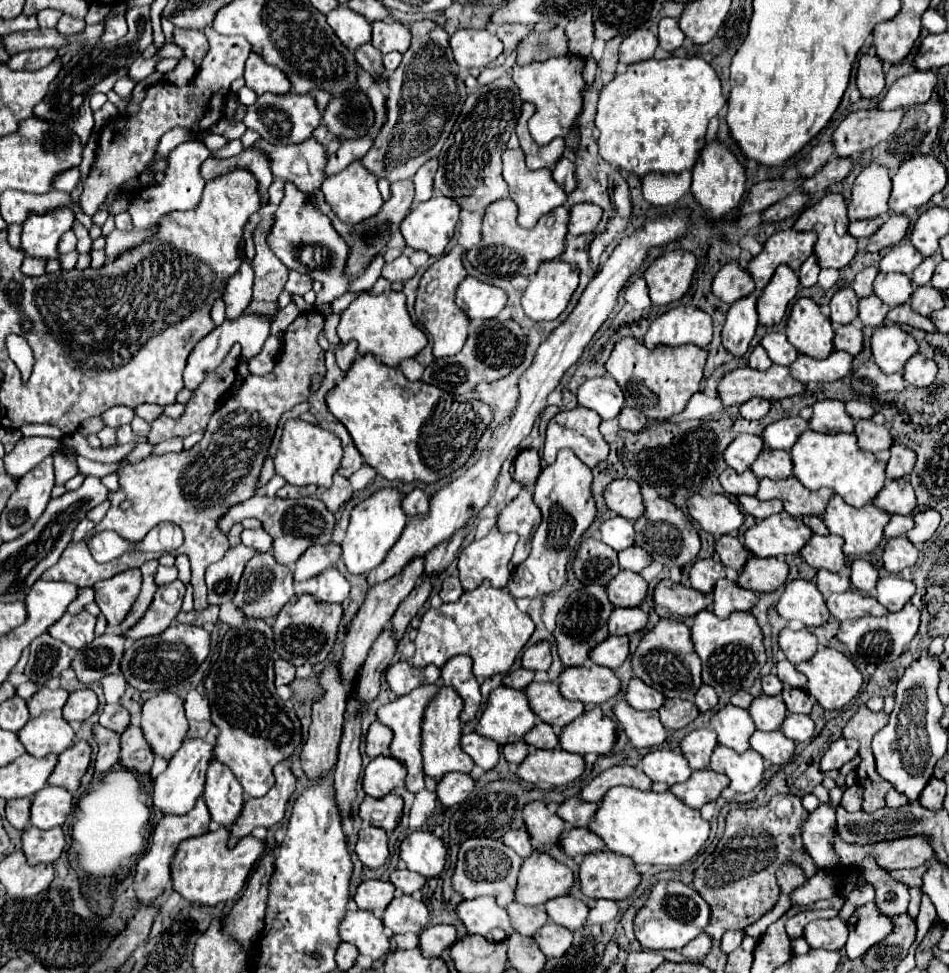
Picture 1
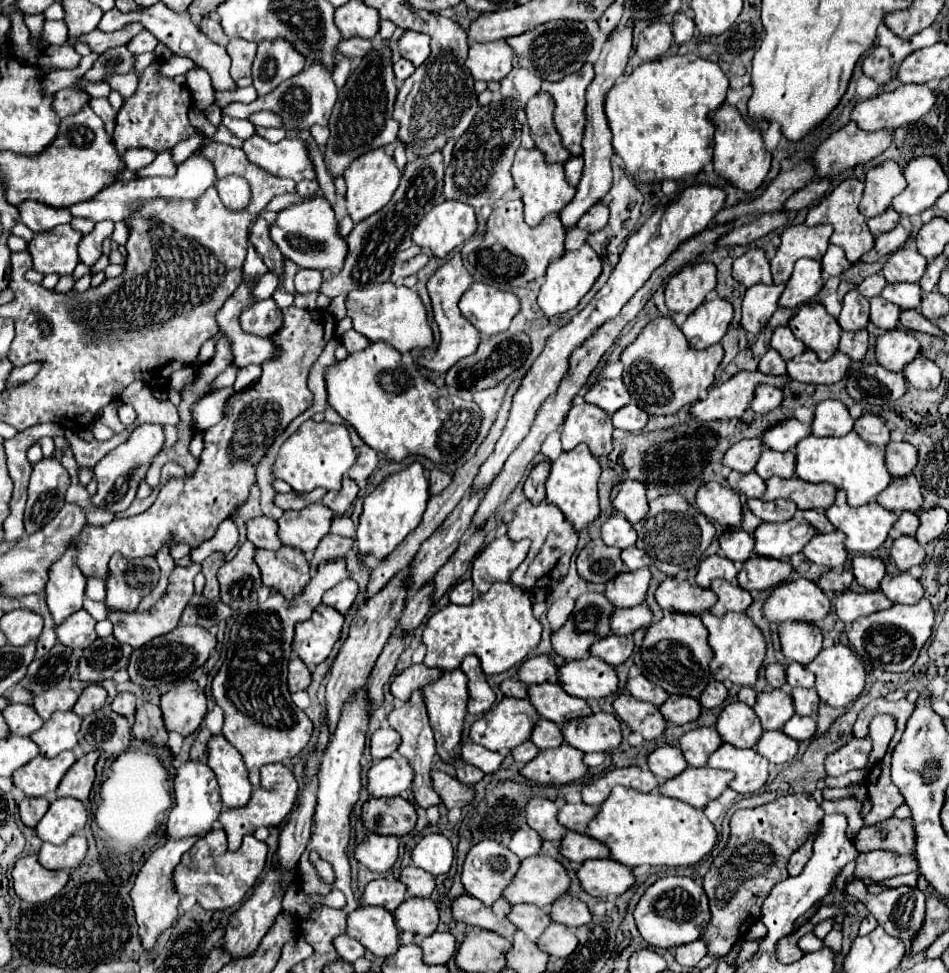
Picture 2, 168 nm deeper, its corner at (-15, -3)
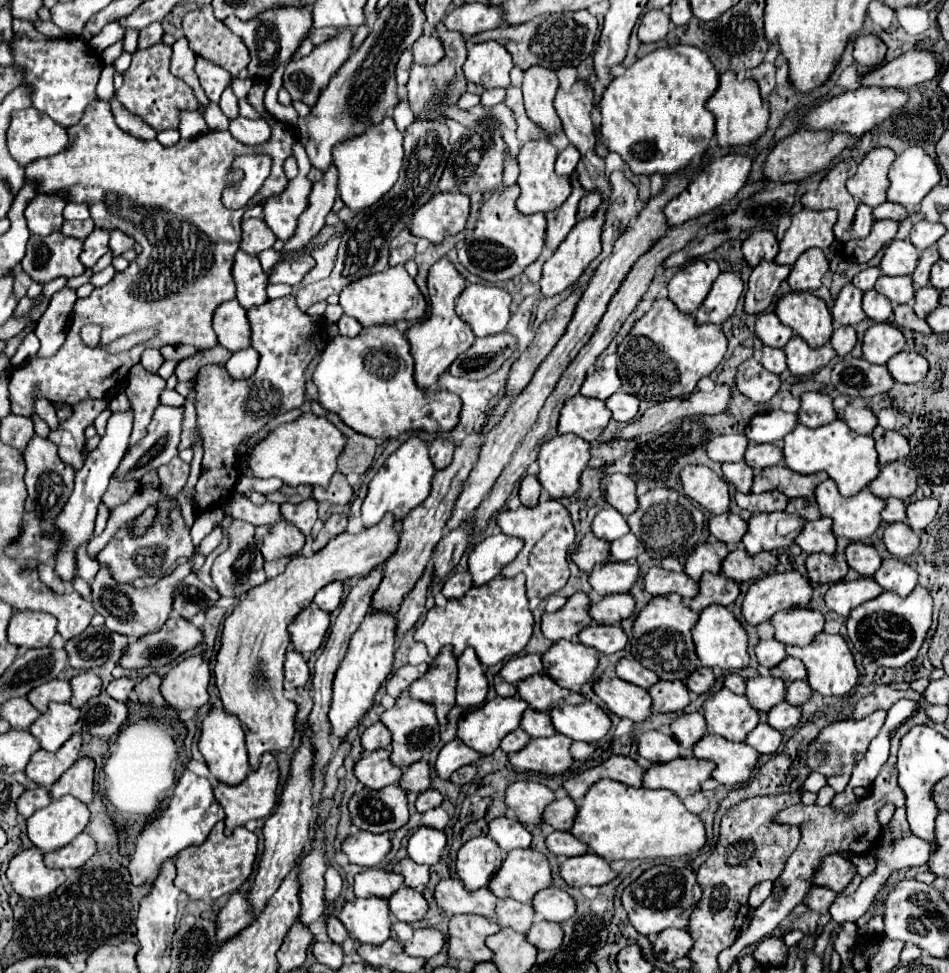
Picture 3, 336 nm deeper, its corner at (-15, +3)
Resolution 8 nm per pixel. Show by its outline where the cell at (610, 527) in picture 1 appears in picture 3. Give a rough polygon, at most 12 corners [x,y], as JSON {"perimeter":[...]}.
{"perimeter":[[604,508],[592,532],[608,542],[630,532],[624,516]]}

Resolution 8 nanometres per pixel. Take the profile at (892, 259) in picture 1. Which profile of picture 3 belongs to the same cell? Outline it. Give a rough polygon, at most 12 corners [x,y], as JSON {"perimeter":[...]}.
{"perimeter":[[892,240],[880,270],[886,276],[912,274],[918,250],[908,240]]}

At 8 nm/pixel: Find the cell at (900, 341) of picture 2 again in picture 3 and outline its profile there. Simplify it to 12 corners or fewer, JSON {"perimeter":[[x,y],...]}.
{"perimeter":[[888,322],[868,328],[864,358],[886,366],[906,348],[902,330]]}

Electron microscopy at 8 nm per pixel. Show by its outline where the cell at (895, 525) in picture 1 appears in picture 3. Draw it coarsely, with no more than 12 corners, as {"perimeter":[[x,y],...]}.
{"perimeter":[[886,500],[882,520],[904,522],[906,506],[902,500]]}

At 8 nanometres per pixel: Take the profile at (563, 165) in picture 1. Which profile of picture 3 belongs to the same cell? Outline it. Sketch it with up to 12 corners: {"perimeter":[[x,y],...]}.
{"perimeter":[[574,146],[558,154],[556,172],[570,176],[580,162]]}

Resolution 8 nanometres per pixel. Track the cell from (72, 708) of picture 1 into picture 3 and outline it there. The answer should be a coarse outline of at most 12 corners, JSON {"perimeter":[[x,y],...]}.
{"perimeter":[[94,672],[70,680],[70,704],[84,706],[100,692],[102,680]]}

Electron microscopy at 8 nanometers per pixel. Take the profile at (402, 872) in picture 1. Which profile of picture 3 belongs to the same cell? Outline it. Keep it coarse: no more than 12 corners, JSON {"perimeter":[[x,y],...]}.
{"perimeter":[[404,858],[394,872],[404,884],[422,890],[428,884],[428,866]]}

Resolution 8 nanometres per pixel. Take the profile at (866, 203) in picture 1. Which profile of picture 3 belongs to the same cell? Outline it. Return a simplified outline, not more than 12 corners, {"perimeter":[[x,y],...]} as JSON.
{"perimeter":[[876,148],[846,182],[848,192],[876,208],[886,202],[896,154]]}

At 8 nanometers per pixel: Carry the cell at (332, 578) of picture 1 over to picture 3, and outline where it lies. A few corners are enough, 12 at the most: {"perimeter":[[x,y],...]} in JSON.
{"perimeter":[[332,582],[316,594],[320,608],[332,612],[340,606],[344,582]]}

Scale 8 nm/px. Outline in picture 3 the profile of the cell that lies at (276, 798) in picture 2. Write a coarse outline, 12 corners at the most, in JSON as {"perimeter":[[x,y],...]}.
{"perimeter":[[274,754],[238,788],[218,784],[226,830],[272,814],[280,768]]}

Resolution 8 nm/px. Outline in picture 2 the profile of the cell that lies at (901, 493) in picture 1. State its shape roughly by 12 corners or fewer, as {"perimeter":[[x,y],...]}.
{"perimeter":[[912,474],[892,478],[876,502],[894,514],[918,512],[920,484]]}

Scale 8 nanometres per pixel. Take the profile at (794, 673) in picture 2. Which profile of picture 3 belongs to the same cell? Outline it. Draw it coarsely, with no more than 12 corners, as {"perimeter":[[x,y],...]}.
{"perimeter":[[794,656],[772,668],[772,676],[786,684],[806,680],[804,664]]}

